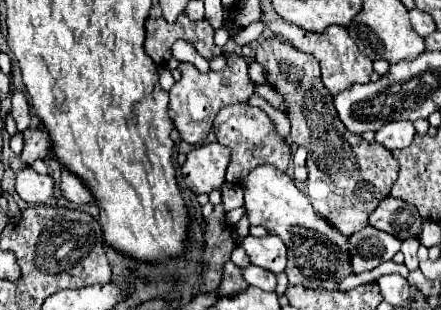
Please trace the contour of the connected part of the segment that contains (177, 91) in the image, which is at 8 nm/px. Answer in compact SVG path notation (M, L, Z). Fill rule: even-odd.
M233 51L225 55L225 59L227 59L227 65L221 71L199 73L191 63L179 63L177 67L181 71L181 79L169 91L169 97L171 97L169 107L173 111L175 129L181 133L181 139L189 145L197 145L209 135L221 107L229 103L247 101L255 91L255 85L249 81L249 75L247 75L247 61L243 59L243 55Z

